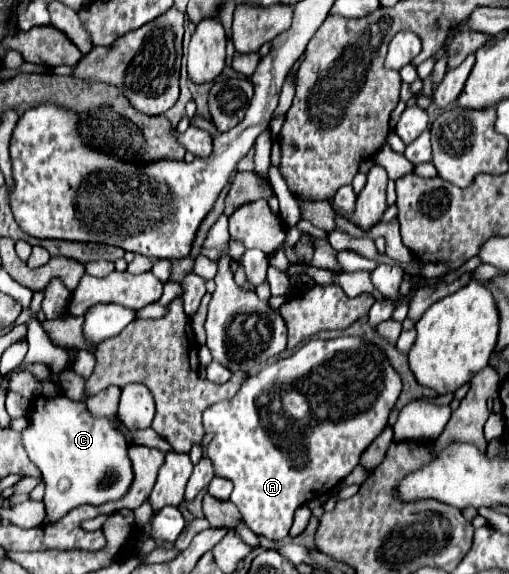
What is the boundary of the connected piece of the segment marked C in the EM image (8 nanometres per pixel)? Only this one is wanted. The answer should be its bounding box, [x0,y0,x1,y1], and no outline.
[22,396,134,522]

